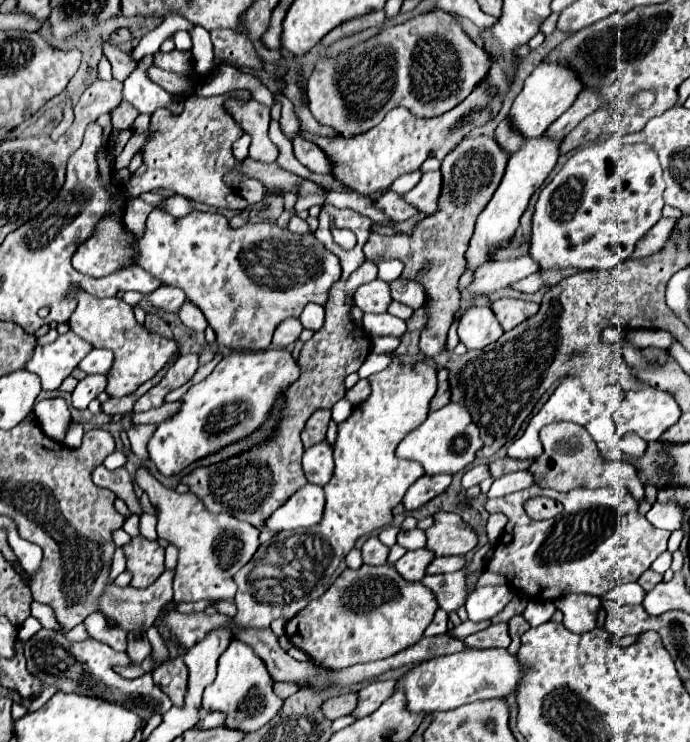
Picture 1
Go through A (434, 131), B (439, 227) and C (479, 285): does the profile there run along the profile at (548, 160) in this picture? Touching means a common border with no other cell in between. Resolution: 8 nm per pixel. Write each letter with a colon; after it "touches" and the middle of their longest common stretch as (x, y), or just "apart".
A: apart
B: touches (481, 211)
C: touches (484, 263)

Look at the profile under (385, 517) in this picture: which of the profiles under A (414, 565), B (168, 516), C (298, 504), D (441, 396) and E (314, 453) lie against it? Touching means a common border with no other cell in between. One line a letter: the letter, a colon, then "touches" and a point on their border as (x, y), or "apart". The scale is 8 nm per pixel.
A: apart
B: touches (239, 569)
C: touches (312, 525)
D: touches (435, 390)
E: touches (334, 465)

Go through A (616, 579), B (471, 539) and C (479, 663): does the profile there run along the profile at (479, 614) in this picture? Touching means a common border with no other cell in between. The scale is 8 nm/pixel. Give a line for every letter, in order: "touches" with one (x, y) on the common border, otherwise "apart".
A: touches (511, 586)
B: apart
C: apart

